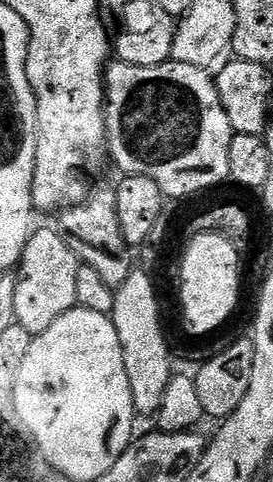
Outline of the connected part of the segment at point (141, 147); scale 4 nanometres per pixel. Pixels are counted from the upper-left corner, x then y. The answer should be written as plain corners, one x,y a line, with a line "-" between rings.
174,61
156,67
112,62
105,72
105,114
113,163
115,159
123,175
140,175
157,181
168,200
183,199
230,180
229,145
236,134
229,125
225,105
221,105
215,75
208,68

